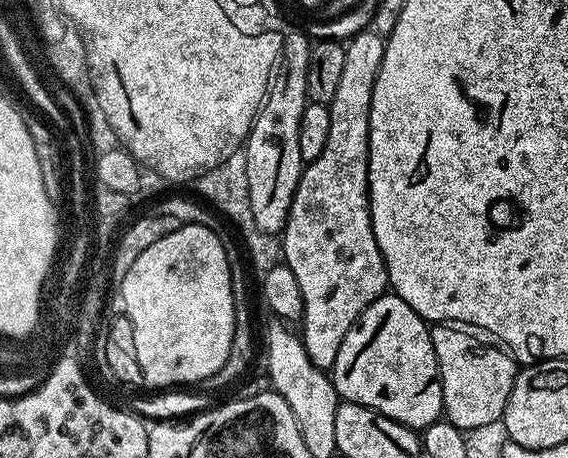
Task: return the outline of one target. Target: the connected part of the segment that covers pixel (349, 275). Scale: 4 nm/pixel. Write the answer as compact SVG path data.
M371 29L347 40L346 66L338 80L330 109L326 149L305 166L284 225L283 262L298 277L304 317L298 334L315 367L331 369L346 333L360 314L388 287L388 274L378 241L374 241L368 208L368 134L374 81L384 56L385 36Z

